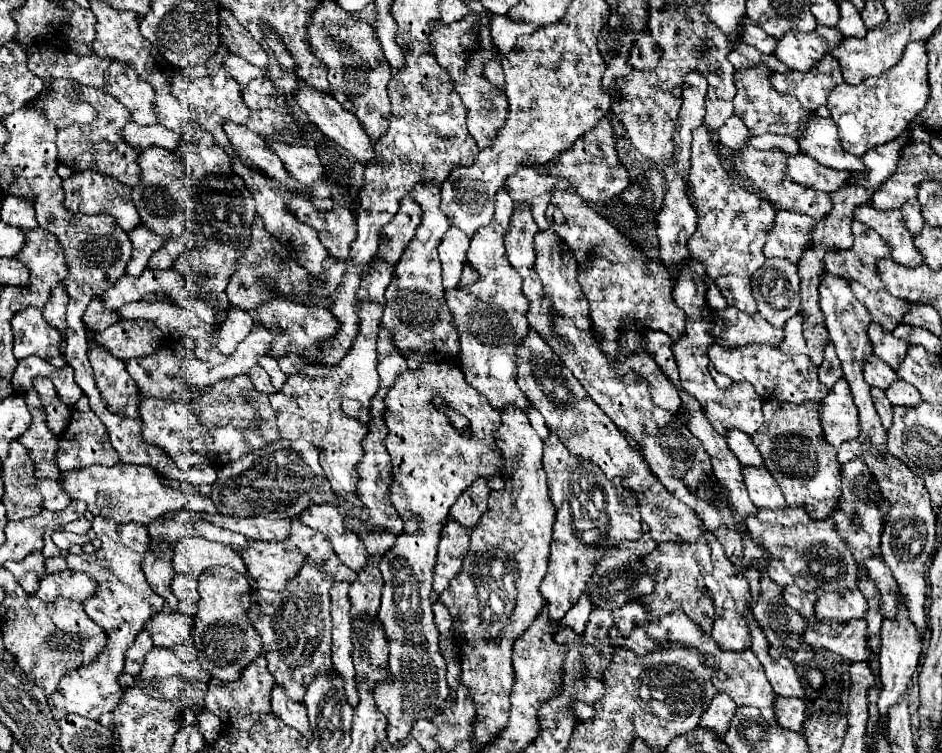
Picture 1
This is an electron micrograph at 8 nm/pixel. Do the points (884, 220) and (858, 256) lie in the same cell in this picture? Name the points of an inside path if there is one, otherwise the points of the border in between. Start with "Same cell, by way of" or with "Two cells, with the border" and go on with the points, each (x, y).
Two cells, with the border (854, 220), (868, 225), (879, 233), (890, 247), (891, 258)

